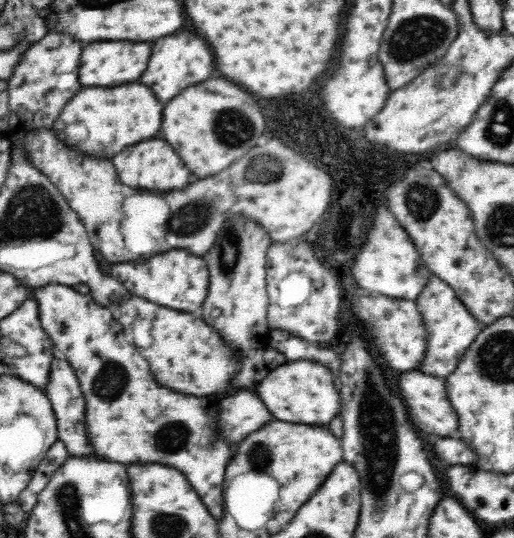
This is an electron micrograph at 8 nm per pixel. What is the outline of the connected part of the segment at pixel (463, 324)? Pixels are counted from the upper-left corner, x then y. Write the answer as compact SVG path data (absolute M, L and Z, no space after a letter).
M432 275L422 293L417 297L418 310L422 312L426 326L429 327L430 351L426 357L426 363L422 367L427 375L448 377L456 371L456 367L462 363L466 351L473 345L478 335L486 325L481 322L462 302L457 291L449 283L442 281L438 276Z

